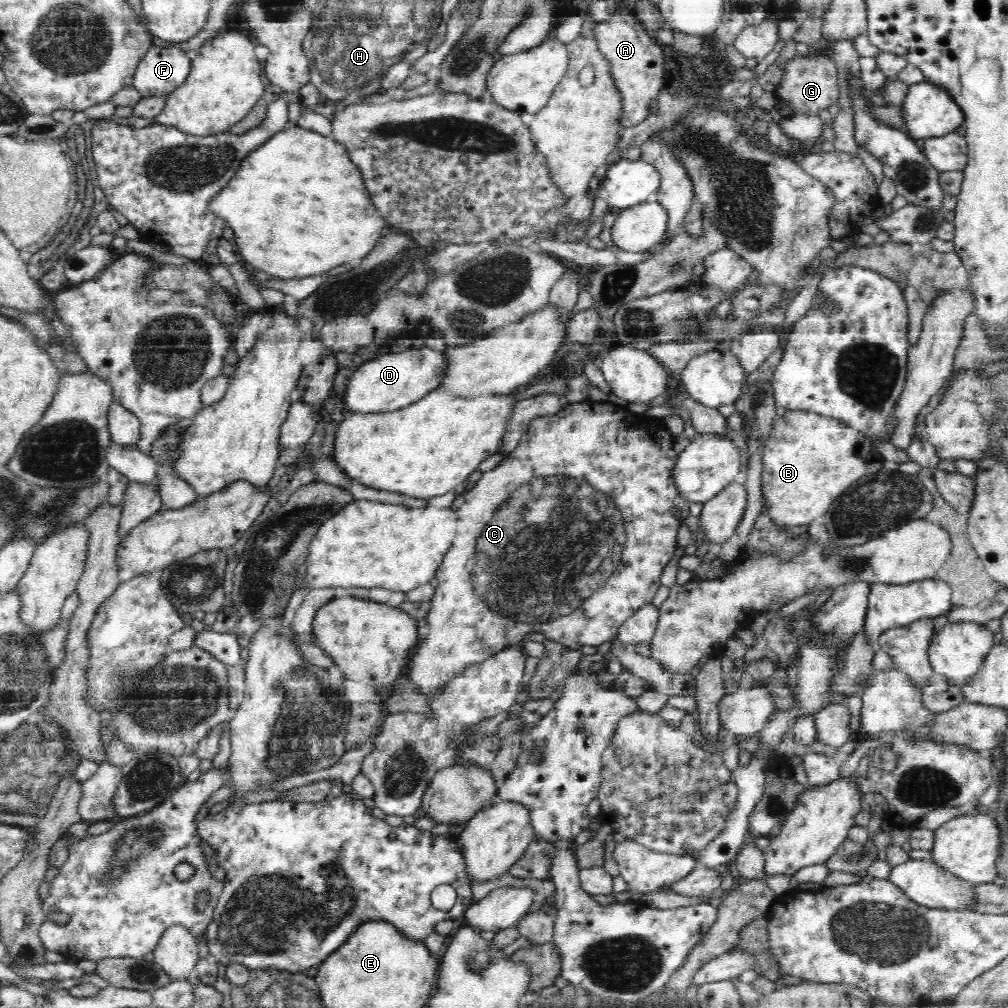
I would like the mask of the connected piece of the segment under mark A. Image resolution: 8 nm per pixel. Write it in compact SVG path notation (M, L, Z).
M618 12L610 20L598 23L595 37L604 62L608 64L608 76L620 95L620 112L617 113L617 129L630 128L643 122L649 115L648 105L663 86L665 55L653 41L653 35L640 26L632 14Z

